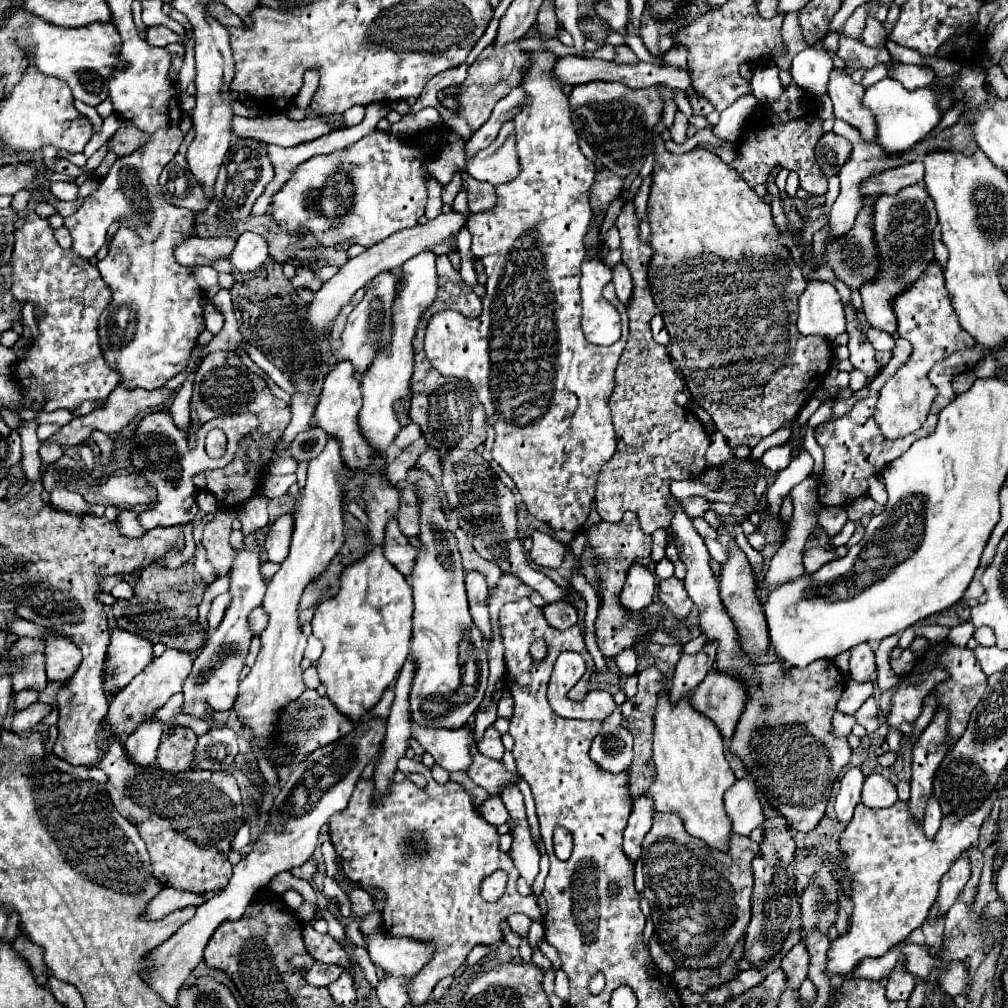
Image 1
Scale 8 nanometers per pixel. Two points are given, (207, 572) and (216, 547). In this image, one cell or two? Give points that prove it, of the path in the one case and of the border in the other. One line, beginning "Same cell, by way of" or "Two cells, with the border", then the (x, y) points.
Two cells, with the border (202, 544), (205, 546), (206, 549), (207, 561), (209, 561), (209, 563), (211, 563), (211, 565), (215, 567), (217, 577)

